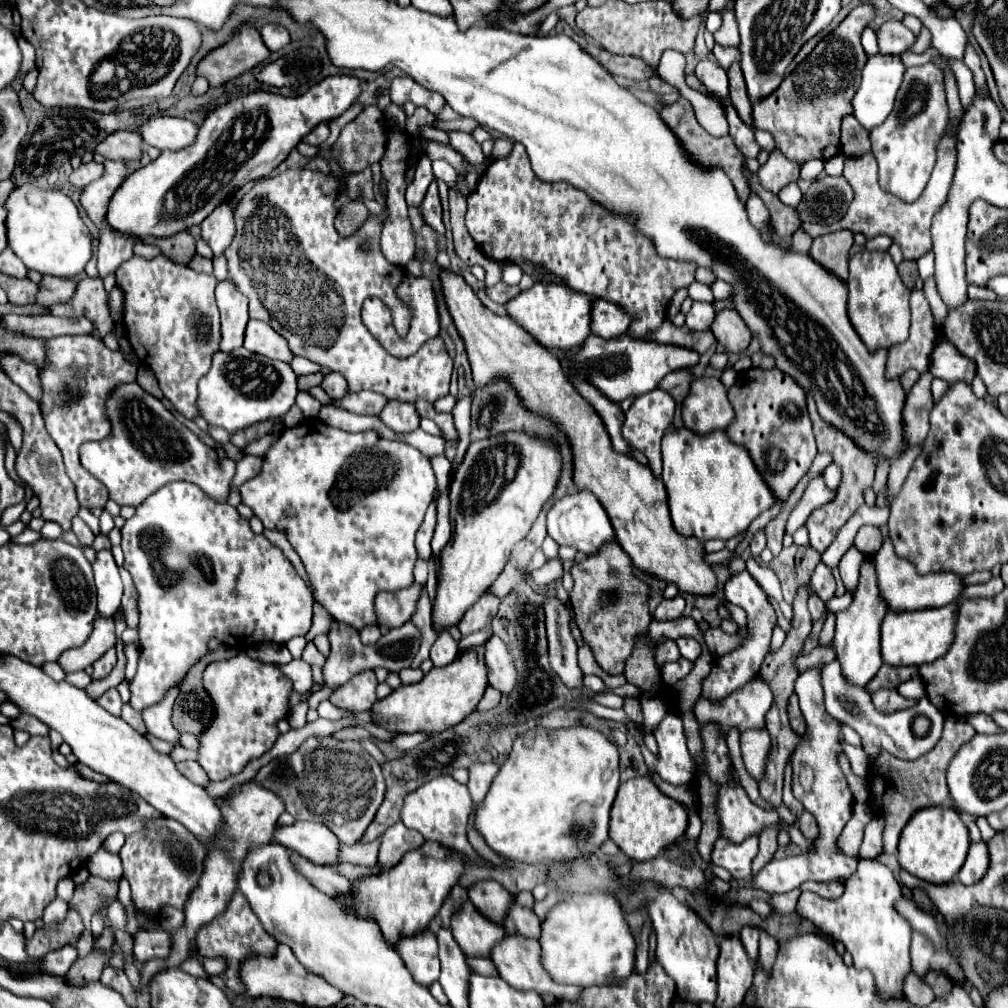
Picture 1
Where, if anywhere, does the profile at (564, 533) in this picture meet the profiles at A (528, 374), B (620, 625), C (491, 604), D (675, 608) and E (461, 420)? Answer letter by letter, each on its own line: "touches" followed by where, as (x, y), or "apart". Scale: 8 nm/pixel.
A: touches (603, 510)
B: touches (601, 547)
C: apart
D: apart
E: apart

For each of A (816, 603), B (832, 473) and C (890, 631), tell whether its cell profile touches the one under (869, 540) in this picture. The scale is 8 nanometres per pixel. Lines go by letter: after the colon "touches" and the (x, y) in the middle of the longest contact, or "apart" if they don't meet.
A: apart
B: apart
C: apart

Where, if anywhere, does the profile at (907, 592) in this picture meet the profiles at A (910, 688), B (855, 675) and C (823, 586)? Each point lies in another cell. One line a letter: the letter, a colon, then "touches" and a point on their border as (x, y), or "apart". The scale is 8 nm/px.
A: apart
B: touches (878, 584)
C: apart

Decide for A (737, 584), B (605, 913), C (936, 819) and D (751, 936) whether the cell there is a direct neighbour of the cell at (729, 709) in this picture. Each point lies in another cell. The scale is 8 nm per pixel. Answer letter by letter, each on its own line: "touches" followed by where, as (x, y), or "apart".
A: touches (729, 693)
B: apart
C: apart
D: apart

